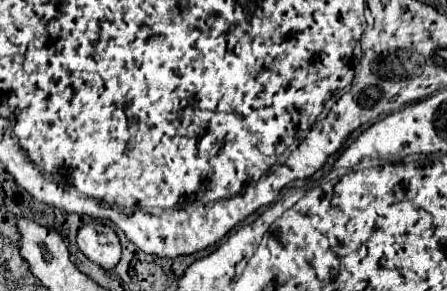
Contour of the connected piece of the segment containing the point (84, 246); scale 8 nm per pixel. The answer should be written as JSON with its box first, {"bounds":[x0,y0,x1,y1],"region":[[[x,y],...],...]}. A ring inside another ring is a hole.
{"bounds":[77,222,121,270],"region":[[[89,222],[79,228],[77,244],[81,252],[95,264],[105,270],[111,270],[119,264],[121,244],[111,226],[101,222]]]}

